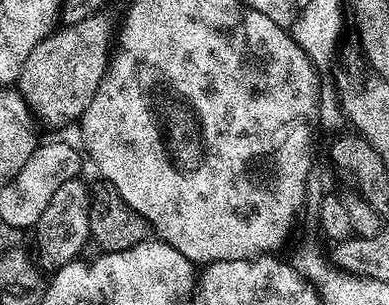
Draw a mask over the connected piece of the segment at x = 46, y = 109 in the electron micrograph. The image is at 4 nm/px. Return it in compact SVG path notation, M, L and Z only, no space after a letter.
M103 16L89 17L75 25L62 25L55 28L53 33L49 33L39 45L28 55L24 63L22 73L16 82L18 94L22 96L27 108L37 120L42 120L44 124L51 125L58 129L61 125L66 125L69 121L77 122L82 113L88 107L92 95L96 95L96 87L100 87L106 67L108 56L111 52L112 31L109 25L103 20Z

